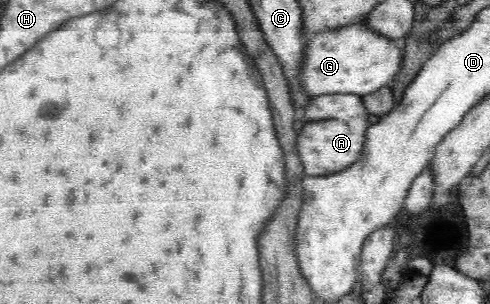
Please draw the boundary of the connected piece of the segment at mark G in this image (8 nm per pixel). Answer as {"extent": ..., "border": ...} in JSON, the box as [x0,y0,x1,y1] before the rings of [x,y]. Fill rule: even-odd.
{"extent":[300,22,405,96],"border":[[[364,22],[308,35],[300,84],[309,96],[326,94],[368,95],[396,79],[403,69],[405,49],[402,42],[386,38]]]}

